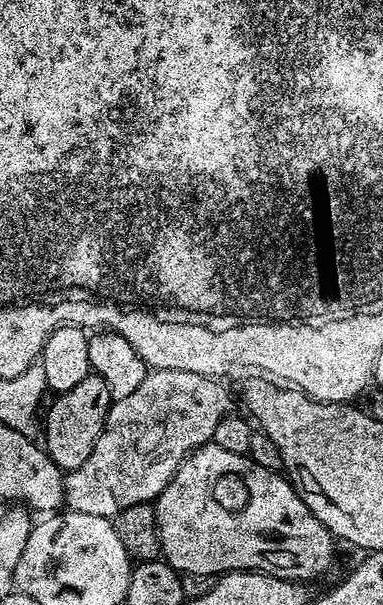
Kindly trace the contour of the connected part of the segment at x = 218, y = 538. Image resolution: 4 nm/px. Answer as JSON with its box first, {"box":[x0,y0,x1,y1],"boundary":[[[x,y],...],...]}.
{"box":[152,441,336,581],"boundary":[[[212,441],[206,443],[203,447],[197,447],[182,462],[180,469],[176,469],[172,481],[168,481],[168,485],[159,493],[158,498],[154,500],[152,506],[156,513],[158,546],[160,548],[161,558],[171,569],[186,577],[189,577],[189,575],[210,575],[209,577],[217,577],[219,575],[225,575],[227,571],[260,571],[263,575],[275,575],[281,579],[307,581],[306,579],[320,578],[334,563],[334,546],[336,546],[334,536],[330,534],[330,530],[323,523],[316,521],[316,517],[310,512],[308,505],[304,505],[304,501],[300,501],[296,489],[290,484],[285,474],[278,471],[270,471],[268,468],[254,463],[249,455],[228,453],[228,449],[220,449],[220,445],[216,445]]]}

